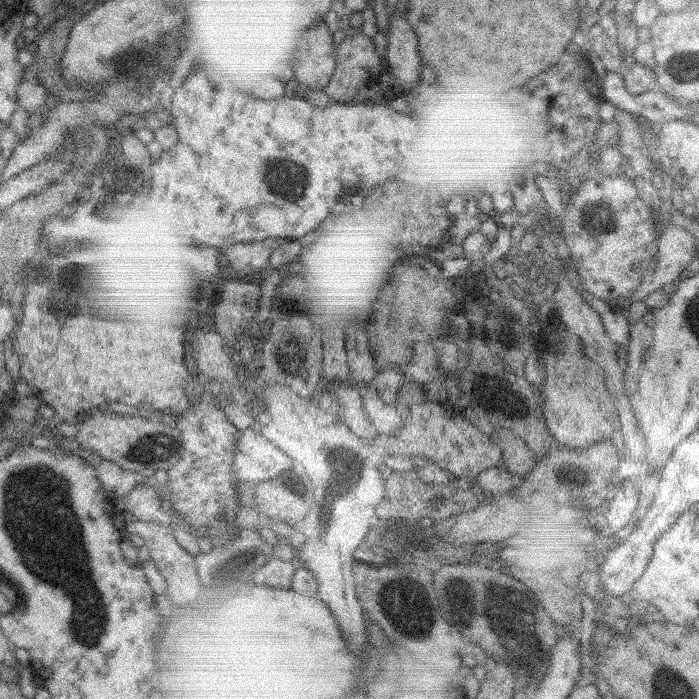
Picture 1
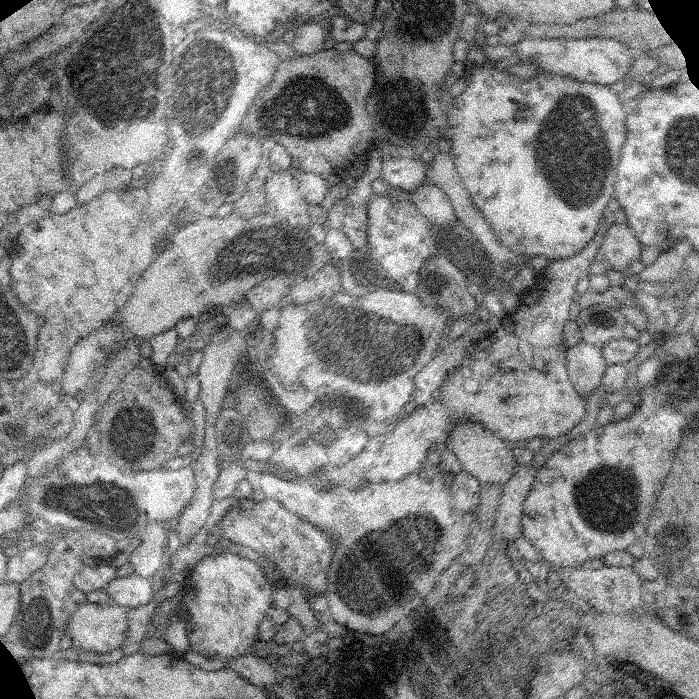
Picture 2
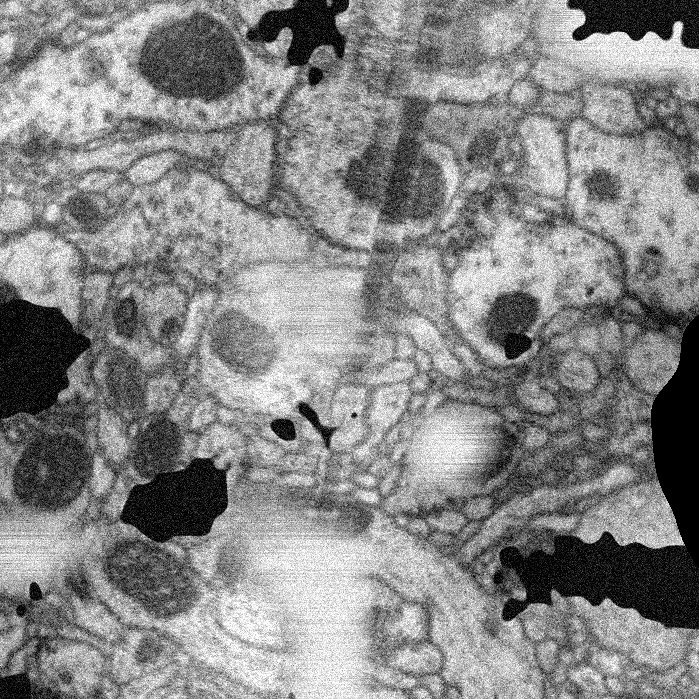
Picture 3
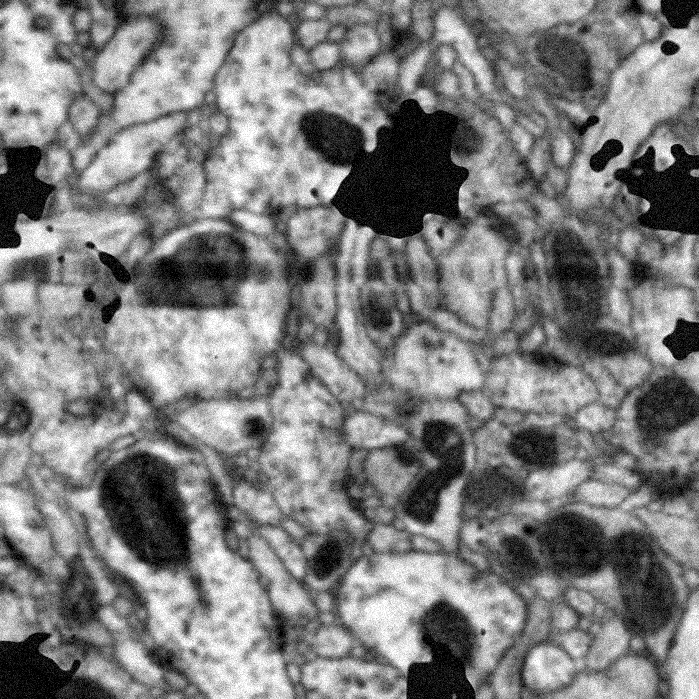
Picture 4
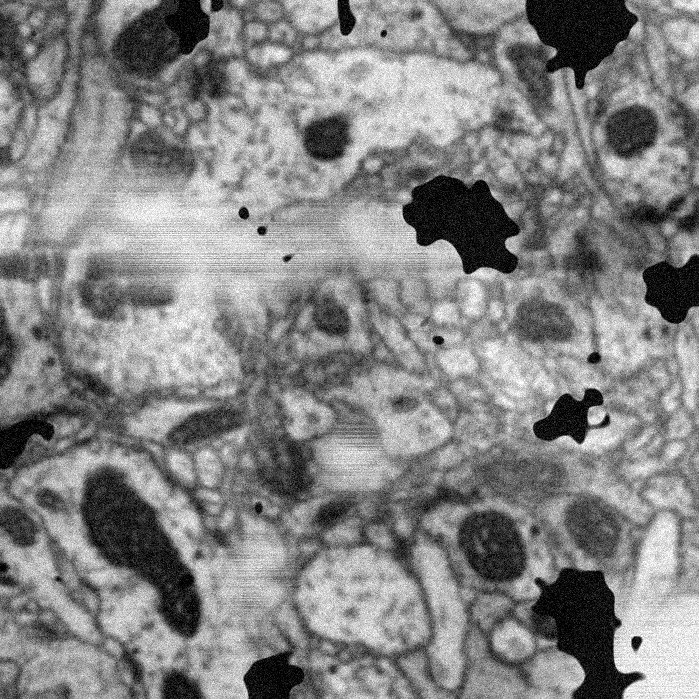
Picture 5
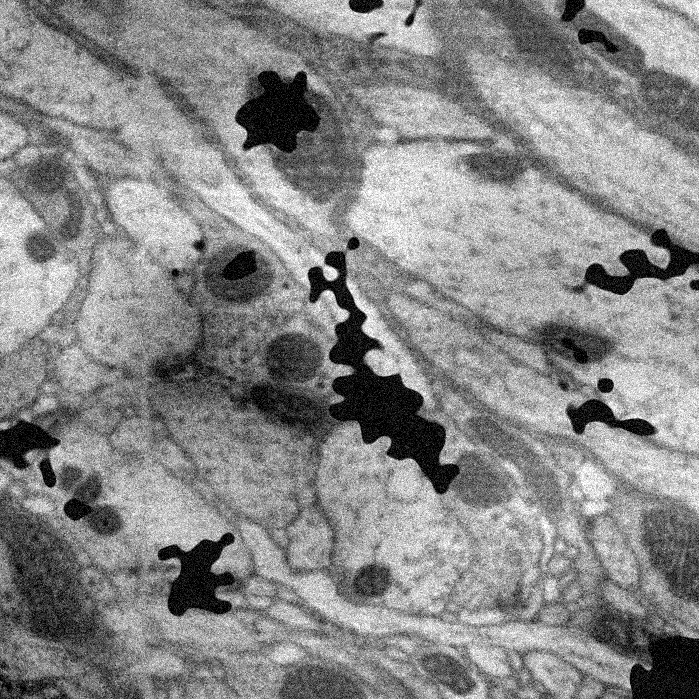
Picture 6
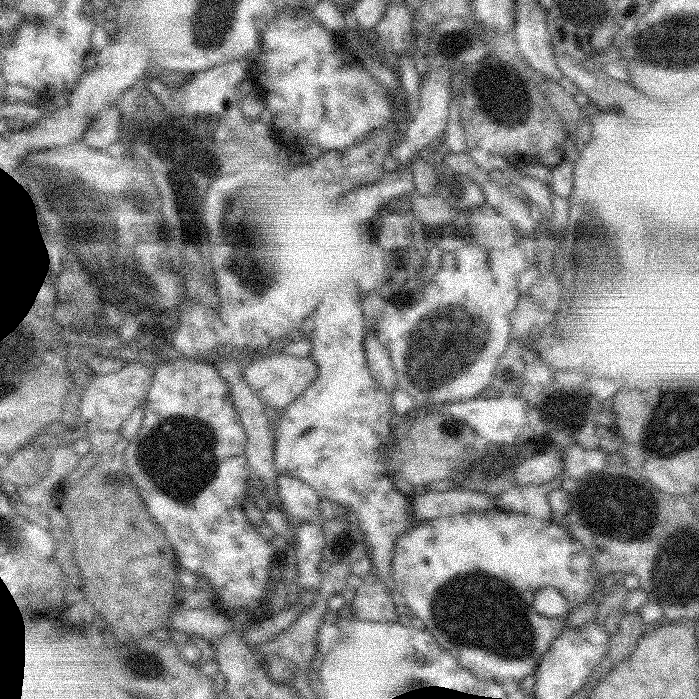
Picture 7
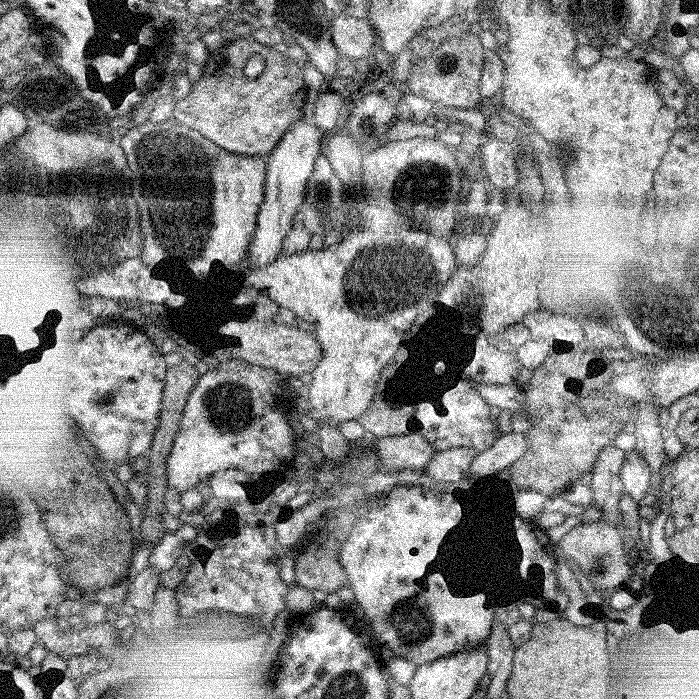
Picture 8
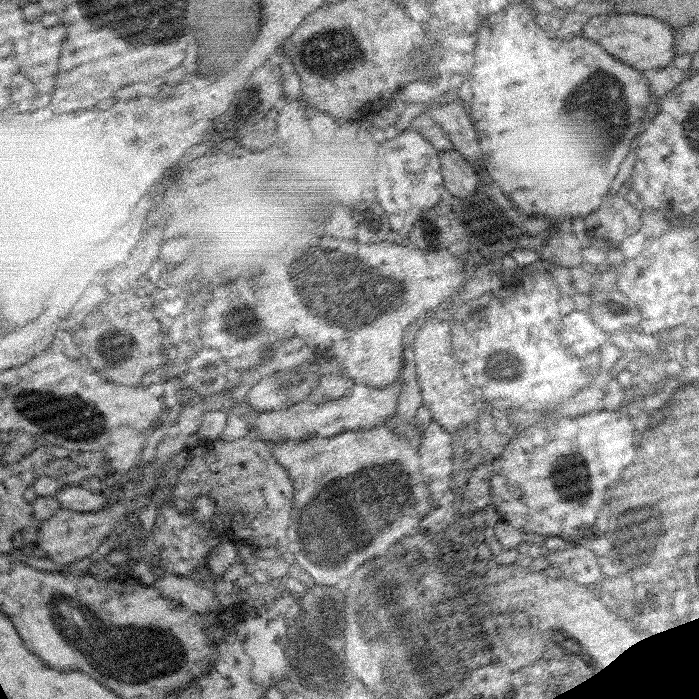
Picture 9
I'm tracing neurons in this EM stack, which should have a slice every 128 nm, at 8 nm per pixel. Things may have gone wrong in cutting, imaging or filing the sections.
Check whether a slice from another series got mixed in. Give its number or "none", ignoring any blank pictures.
6

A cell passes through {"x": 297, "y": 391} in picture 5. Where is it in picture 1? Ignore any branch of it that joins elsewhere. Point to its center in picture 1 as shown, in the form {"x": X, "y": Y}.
{"x": 257, "y": 461}

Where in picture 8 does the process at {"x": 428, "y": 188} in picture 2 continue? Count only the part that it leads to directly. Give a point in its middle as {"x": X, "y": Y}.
{"x": 410, "y": 451}

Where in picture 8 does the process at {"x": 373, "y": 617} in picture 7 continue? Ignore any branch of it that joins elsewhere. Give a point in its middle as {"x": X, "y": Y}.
{"x": 319, "y": 568}

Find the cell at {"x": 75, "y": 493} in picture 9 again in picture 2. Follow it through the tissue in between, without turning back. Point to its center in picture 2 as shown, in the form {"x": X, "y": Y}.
{"x": 134, "y": 589}

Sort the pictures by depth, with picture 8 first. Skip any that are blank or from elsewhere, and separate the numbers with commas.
8, 9, 2, 7, 3, 4, 1, 5

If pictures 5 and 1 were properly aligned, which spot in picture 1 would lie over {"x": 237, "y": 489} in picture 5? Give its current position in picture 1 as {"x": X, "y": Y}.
{"x": 164, "y": 517}

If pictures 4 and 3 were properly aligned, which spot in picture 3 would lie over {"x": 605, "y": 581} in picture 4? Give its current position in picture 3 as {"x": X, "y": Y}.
{"x": 10, "y": 488}

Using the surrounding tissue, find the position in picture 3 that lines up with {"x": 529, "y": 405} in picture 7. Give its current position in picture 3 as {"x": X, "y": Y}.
{"x": 168, "y": 414}

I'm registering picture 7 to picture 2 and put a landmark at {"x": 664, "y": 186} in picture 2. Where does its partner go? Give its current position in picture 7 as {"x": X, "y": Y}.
{"x": 407, "y": 678}

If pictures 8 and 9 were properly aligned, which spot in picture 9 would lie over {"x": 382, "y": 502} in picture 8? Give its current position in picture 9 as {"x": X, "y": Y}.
{"x": 524, "y": 185}

